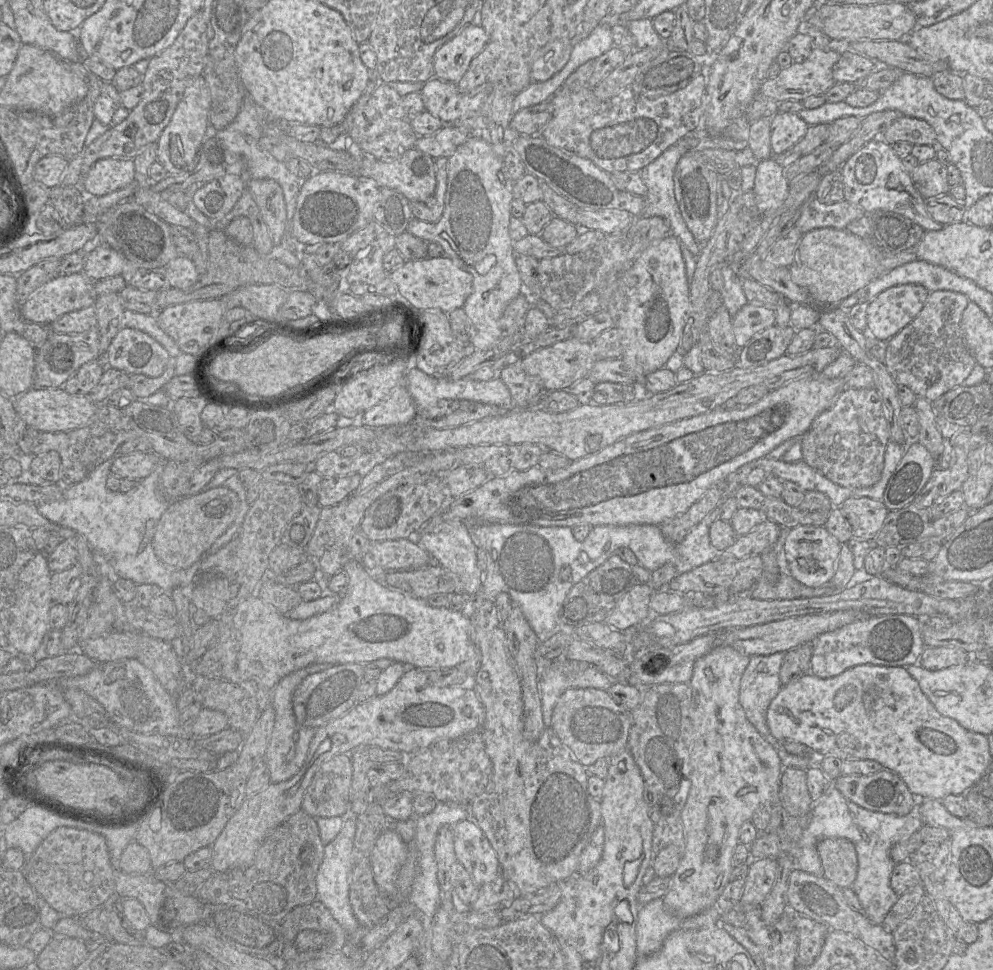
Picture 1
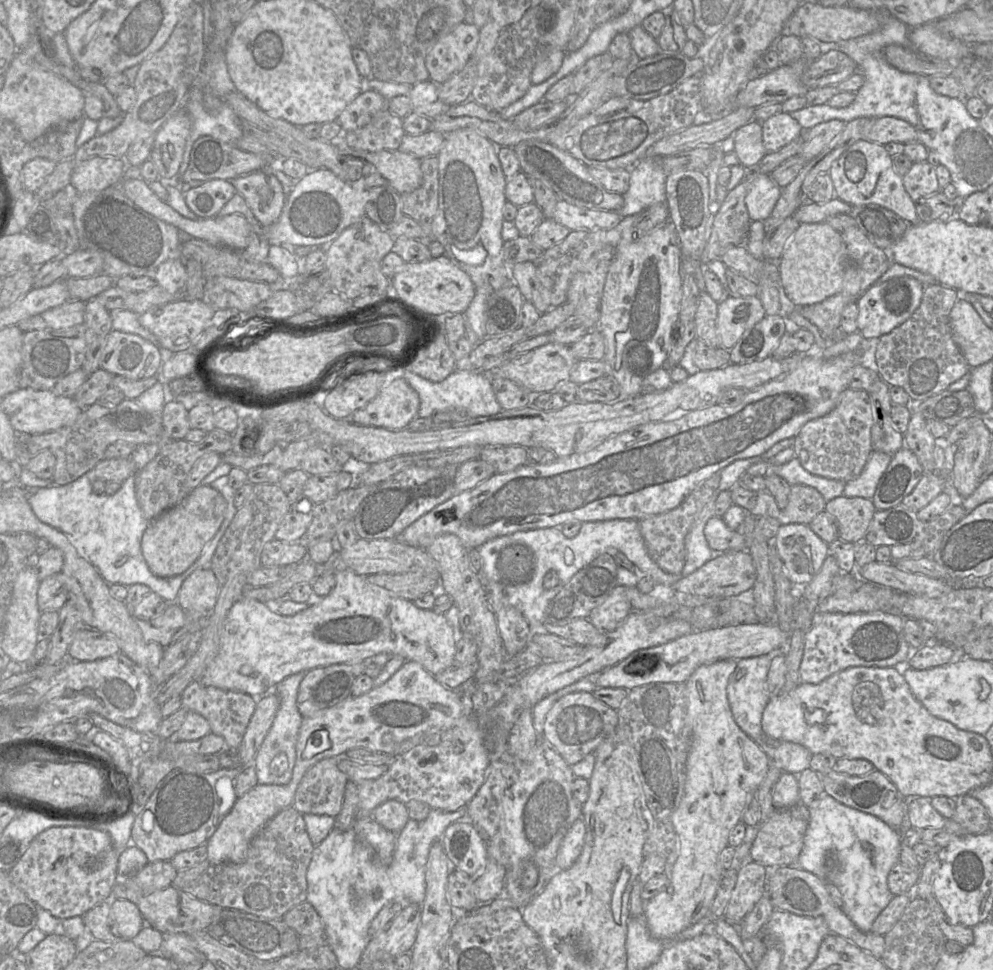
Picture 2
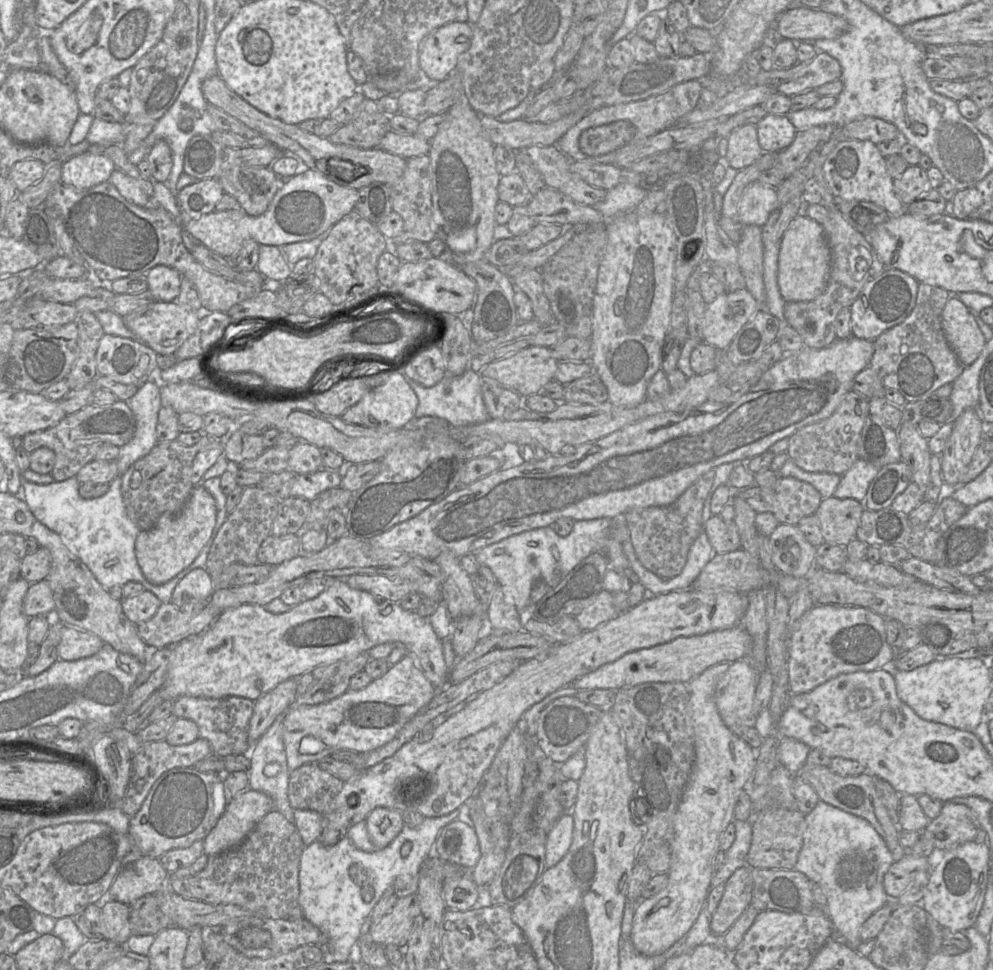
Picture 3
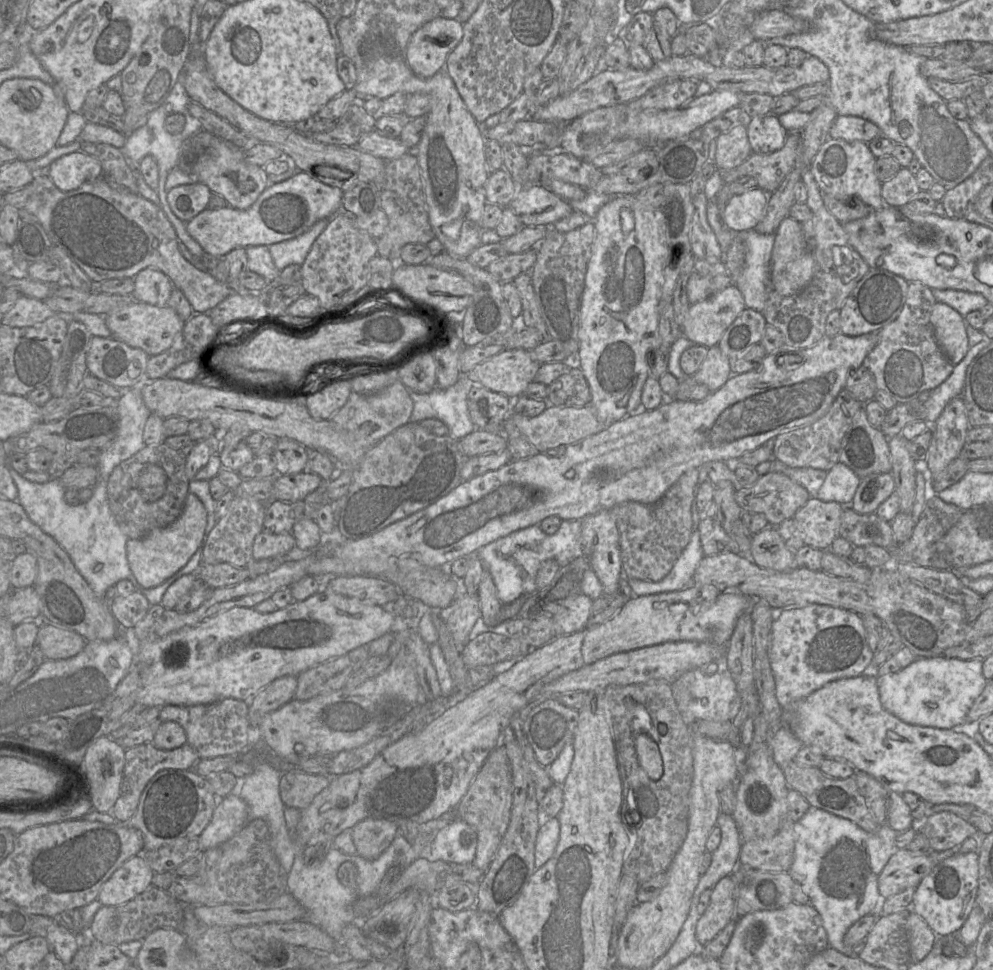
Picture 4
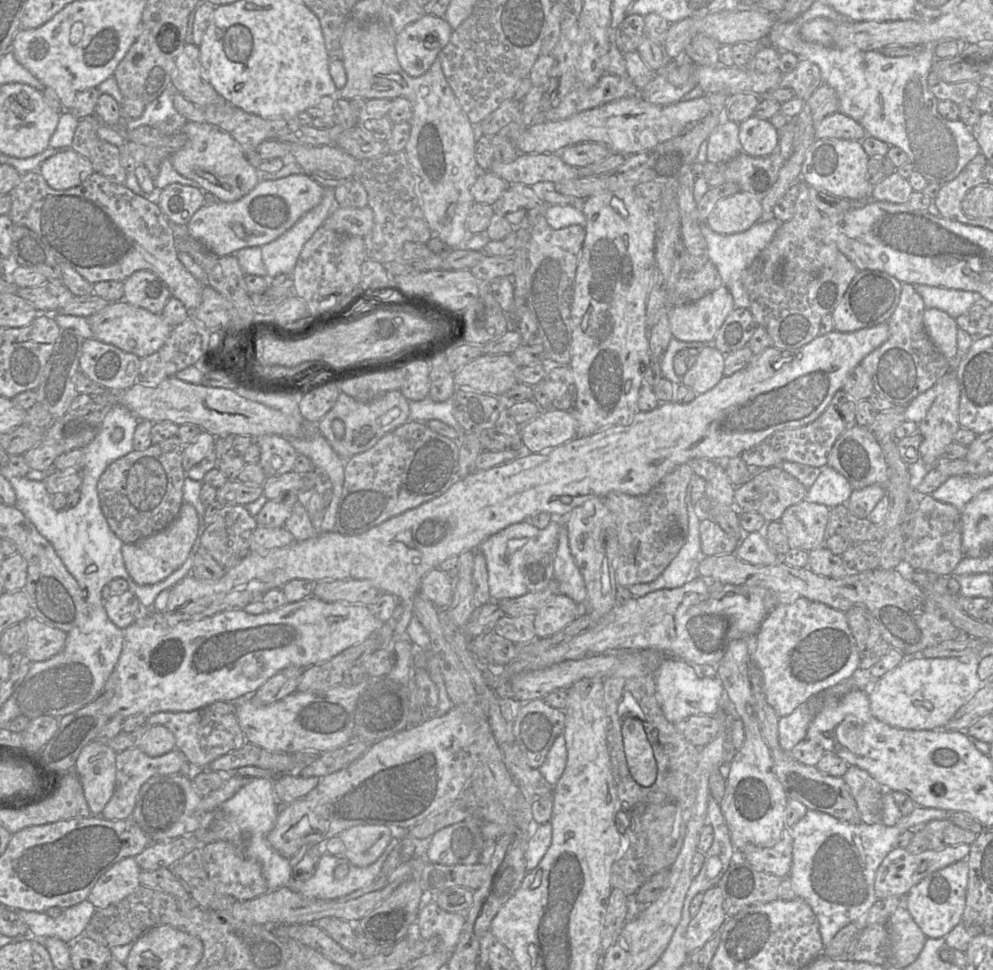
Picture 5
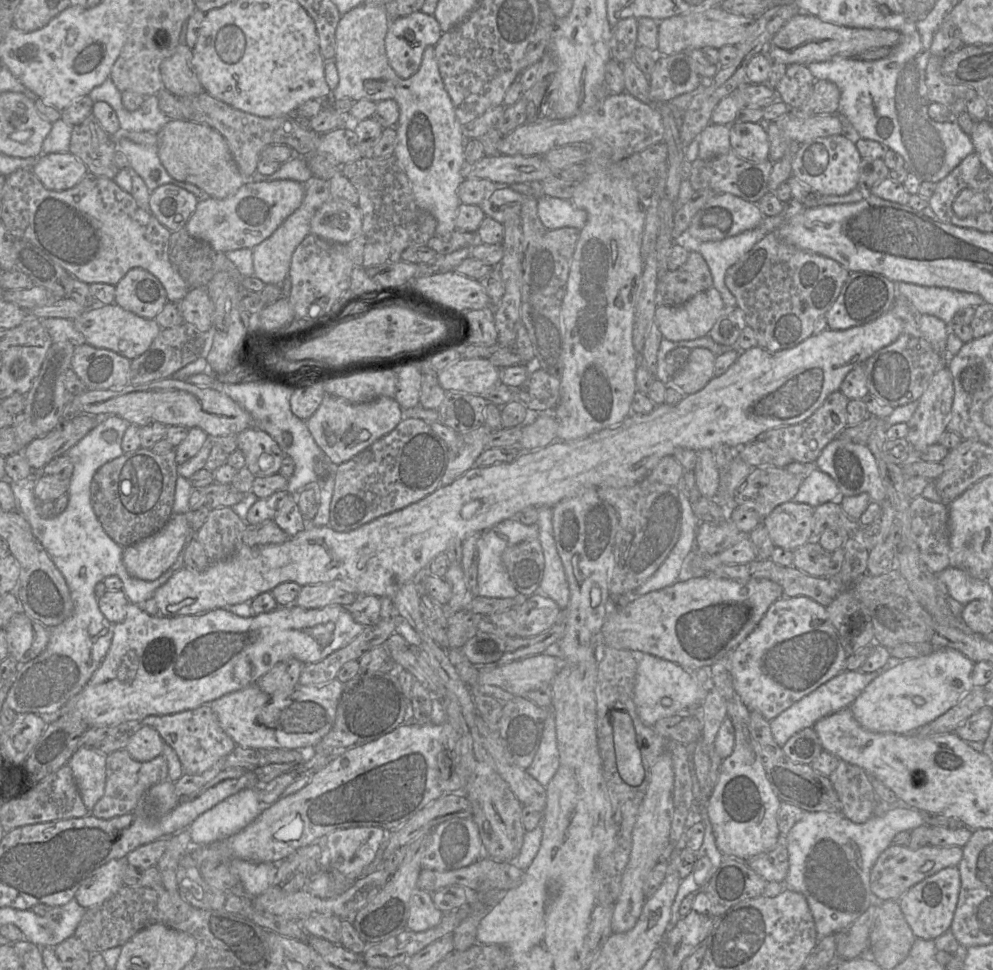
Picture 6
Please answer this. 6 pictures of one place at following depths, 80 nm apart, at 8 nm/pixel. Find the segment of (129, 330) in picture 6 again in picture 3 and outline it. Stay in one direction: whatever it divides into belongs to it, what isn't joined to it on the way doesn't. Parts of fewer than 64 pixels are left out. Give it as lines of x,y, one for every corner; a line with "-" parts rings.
154,301
123,316
123,321
126,327
137,336
137,339
149,346
157,355
170,355
194,333
202,312
202,310
194,310
176,301

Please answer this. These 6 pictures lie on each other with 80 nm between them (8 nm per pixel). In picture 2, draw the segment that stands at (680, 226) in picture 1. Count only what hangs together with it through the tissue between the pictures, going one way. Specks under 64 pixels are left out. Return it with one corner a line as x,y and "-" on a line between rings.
647,157
630,169
629,188
623,194
624,203
618,213
622,216
637,214
657,204
666,203
666,178
668,173
663,169
659,157

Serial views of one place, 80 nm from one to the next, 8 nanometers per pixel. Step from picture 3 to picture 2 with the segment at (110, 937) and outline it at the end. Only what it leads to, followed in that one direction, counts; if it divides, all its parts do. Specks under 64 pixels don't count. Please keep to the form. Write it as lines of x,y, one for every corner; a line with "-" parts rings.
116,900
110,909
112,933
131,941
146,925
138,906
127,900

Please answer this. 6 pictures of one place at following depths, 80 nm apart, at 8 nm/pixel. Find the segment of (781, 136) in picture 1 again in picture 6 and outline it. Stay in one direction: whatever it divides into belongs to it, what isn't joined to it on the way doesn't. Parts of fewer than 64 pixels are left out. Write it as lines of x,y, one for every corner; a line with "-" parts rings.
738,122
730,125
731,150
740,158
760,163
769,159
769,137
761,123

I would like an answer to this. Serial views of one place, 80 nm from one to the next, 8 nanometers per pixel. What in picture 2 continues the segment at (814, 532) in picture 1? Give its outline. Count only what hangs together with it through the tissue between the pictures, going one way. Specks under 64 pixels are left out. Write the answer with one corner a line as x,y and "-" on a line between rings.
805,524
780,525
774,543
787,578
794,586
811,582
829,556
829,544

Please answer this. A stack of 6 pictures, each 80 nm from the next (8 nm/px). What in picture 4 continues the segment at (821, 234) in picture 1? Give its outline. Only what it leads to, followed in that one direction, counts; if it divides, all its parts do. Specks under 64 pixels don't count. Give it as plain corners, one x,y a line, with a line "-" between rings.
785,218
775,233
771,257
771,280
781,296
801,292
812,280
815,259
810,251
801,223

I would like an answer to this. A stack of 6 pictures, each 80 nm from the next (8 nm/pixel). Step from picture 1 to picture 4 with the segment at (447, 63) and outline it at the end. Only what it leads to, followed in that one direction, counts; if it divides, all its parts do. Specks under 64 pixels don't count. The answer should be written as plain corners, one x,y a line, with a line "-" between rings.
438,16
421,26
410,38
404,59
409,68
421,78
429,78
445,67
448,55
463,37
463,25
457,19

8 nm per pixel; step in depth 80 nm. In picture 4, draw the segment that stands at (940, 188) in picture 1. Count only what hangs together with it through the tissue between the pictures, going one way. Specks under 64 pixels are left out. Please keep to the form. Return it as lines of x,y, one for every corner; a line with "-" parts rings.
901,168
891,180
882,183
881,196
888,206
904,207
920,191
916,176

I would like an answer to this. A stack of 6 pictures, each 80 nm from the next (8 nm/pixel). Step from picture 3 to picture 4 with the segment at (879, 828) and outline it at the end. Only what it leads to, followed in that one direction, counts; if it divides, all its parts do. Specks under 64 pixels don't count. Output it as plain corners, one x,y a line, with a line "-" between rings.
795,760
786,764
782,769
789,790
799,792
810,806
850,820
869,833
875,833
878,830
879,825
874,821
865,799
858,790
854,777
832,778
824,774
819,767
803,766

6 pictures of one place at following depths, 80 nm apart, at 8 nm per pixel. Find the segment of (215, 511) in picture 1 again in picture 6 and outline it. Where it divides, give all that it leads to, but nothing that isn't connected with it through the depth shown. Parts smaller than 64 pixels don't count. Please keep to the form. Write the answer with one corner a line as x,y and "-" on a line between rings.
186,513
173,515
158,532
124,547
123,563
127,572
139,580
153,581
158,579
176,562
188,541
194,538
194,533
187,520

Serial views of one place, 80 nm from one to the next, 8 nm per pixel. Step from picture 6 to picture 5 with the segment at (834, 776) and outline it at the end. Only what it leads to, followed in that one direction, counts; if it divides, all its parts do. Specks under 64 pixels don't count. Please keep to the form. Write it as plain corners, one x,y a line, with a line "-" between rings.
849,766
842,776
856,802
861,822
873,825
881,822
882,797
888,792
866,771

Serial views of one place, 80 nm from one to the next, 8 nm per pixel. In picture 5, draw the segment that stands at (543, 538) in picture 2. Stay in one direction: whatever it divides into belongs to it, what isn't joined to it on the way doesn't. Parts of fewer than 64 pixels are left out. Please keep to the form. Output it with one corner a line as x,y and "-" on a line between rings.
527,522
512,524
488,537
480,545
480,550
487,563
488,584
492,600
520,597
528,592
522,575
524,557
521,549
529,544
530,539
533,539
536,528

